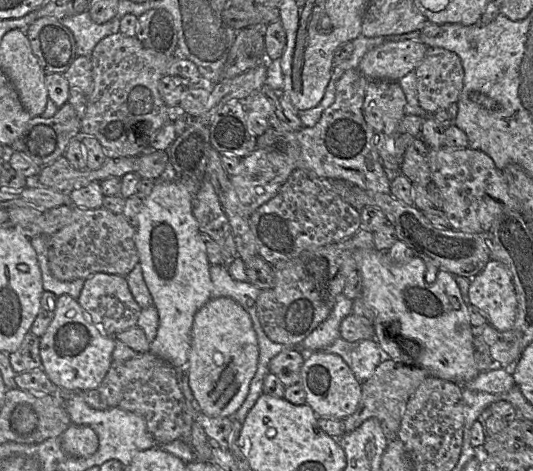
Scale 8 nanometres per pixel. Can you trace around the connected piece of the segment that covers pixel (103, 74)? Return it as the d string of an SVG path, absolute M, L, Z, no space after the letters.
M116 32L100 40L91 55L93 91L87 97L86 112L81 120L81 134L95 137L108 159L139 156L151 151L150 143L167 123L168 106L159 92L159 82L166 75L171 57L145 48L136 36Z

